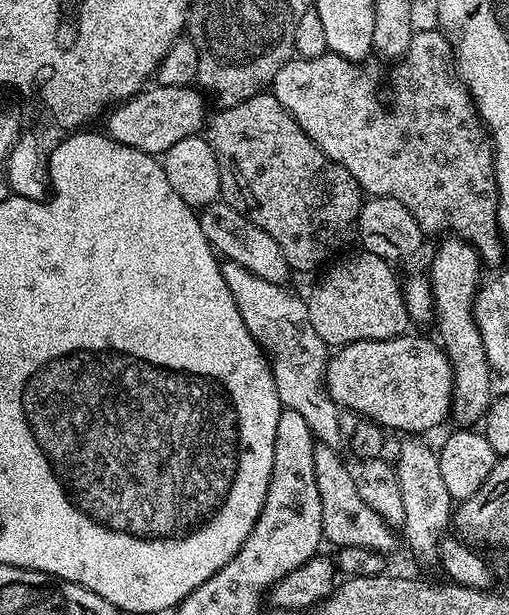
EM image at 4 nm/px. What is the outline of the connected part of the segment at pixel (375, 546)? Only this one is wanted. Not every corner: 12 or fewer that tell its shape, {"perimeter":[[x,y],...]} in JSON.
{"perimeter":[[316,444],[323,535],[388,555],[392,526],[357,495],[339,449]]}

